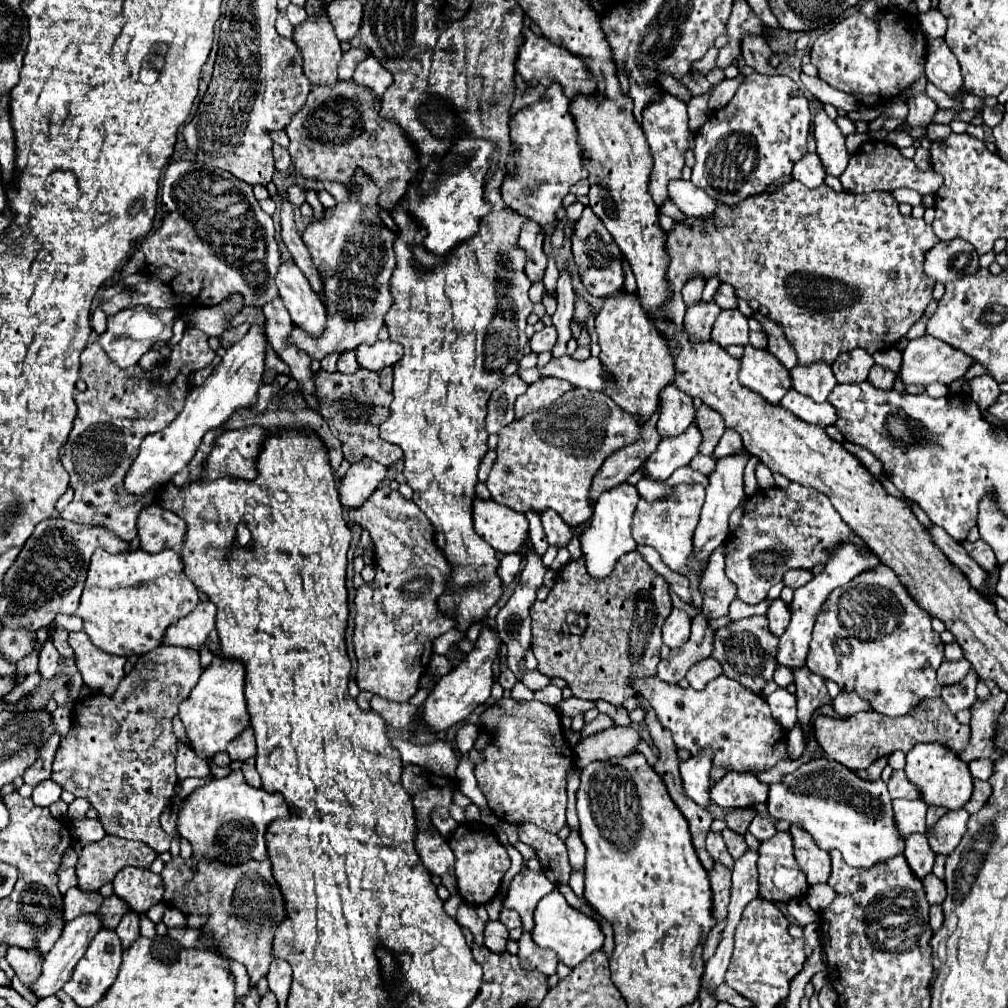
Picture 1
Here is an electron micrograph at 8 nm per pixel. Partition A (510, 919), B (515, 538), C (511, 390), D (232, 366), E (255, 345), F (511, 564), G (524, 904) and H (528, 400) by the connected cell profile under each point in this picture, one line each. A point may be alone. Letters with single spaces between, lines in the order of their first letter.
A
B
C
D E
F
G
H

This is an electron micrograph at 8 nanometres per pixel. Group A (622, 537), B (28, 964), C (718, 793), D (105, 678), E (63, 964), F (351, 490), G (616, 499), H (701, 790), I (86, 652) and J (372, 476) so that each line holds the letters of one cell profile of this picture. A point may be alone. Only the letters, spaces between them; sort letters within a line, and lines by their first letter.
A G
B
C
D I
E
F J
H

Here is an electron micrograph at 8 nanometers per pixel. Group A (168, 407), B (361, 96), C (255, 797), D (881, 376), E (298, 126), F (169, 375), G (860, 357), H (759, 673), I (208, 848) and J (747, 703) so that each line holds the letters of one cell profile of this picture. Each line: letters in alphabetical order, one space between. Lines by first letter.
A F
B E
C I
D
G
H
J

